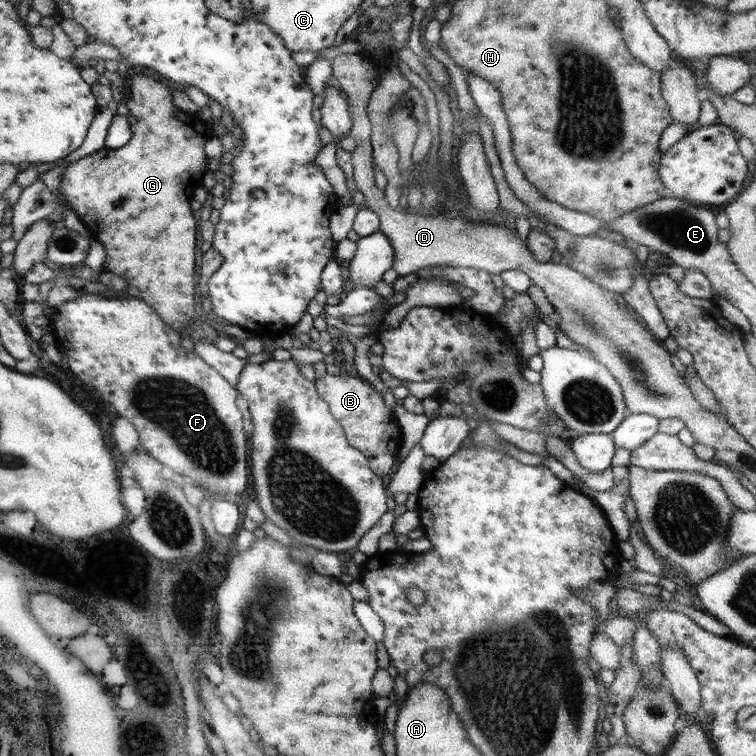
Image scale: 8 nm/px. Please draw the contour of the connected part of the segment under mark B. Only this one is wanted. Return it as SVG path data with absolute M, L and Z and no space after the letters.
M344 368L338 376L326 374L314 380L316 393L327 403L329 412L339 422L346 442L367 459L371 472L378 477L388 477L397 459L401 436L397 421L387 409L382 396L365 380Z

